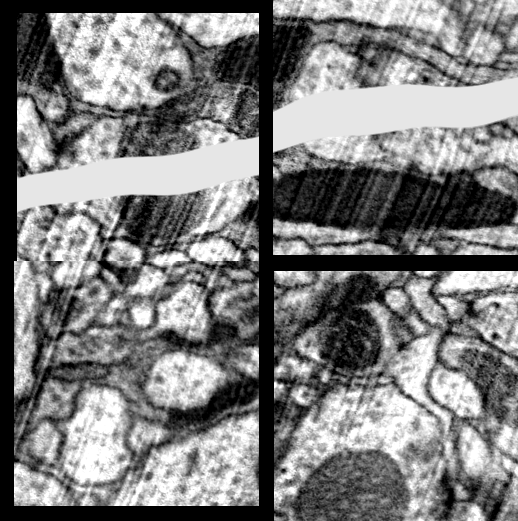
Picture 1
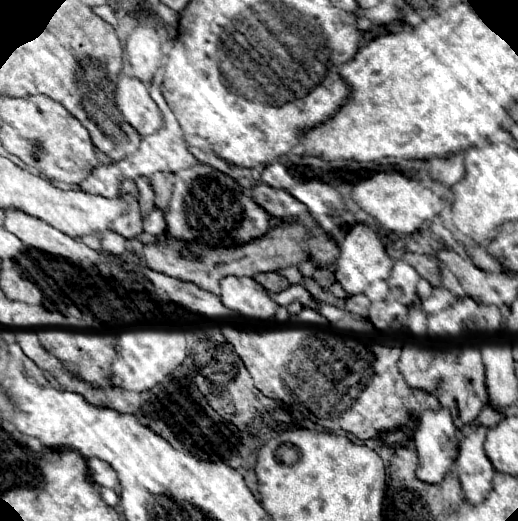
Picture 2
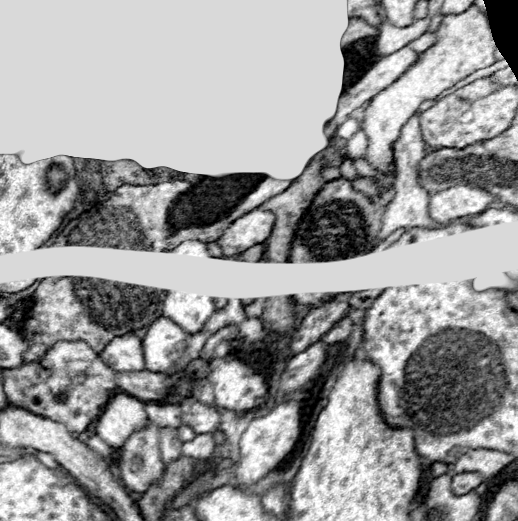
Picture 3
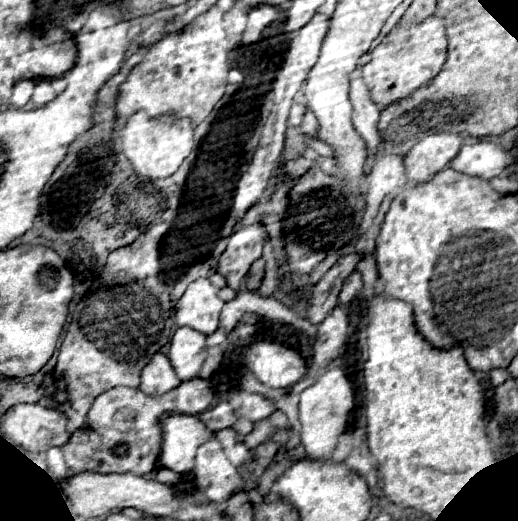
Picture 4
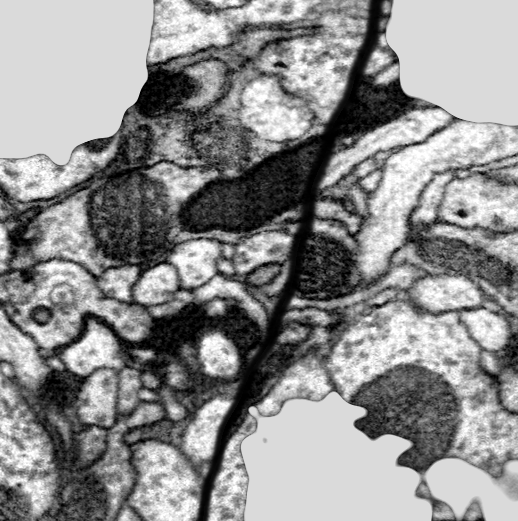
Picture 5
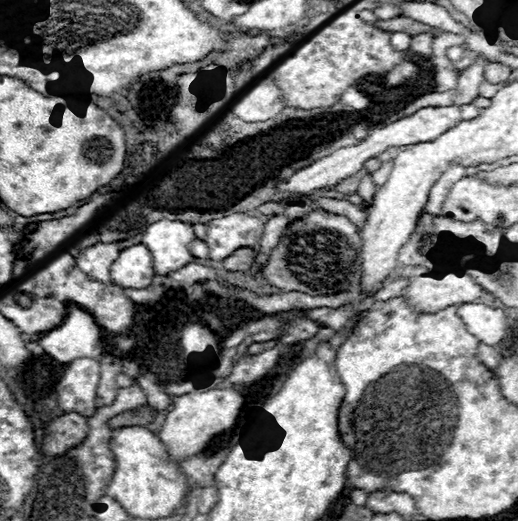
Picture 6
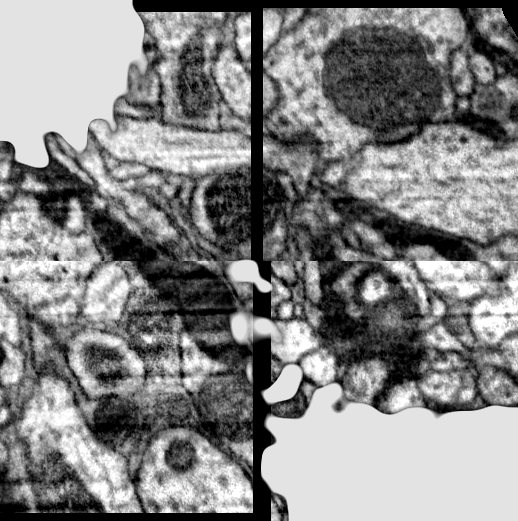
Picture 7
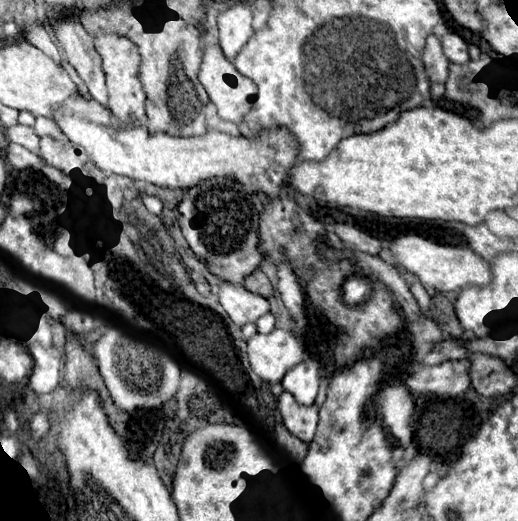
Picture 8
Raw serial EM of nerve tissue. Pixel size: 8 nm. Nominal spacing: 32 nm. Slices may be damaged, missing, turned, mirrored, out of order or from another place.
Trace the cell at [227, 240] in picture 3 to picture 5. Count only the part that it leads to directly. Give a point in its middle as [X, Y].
[267, 247]

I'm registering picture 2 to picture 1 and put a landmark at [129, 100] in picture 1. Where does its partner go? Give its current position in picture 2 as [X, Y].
[329, 443]

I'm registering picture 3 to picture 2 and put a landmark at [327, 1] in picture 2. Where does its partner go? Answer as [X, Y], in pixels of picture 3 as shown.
[476, 447]

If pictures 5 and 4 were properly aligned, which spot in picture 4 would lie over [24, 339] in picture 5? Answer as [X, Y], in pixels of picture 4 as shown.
[124, 477]

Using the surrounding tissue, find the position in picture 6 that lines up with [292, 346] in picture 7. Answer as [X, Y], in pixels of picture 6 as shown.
[160, 244]

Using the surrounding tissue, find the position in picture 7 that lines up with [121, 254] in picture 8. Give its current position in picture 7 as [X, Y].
[130, 238]

